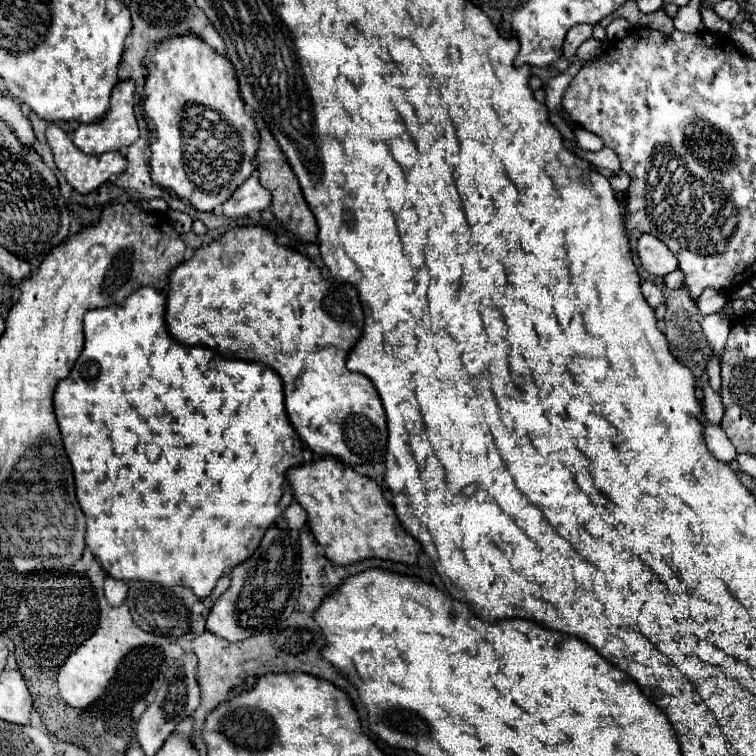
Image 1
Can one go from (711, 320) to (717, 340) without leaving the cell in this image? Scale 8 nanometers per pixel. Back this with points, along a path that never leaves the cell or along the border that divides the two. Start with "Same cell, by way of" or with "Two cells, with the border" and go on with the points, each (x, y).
Same cell, by way of (714, 330)

